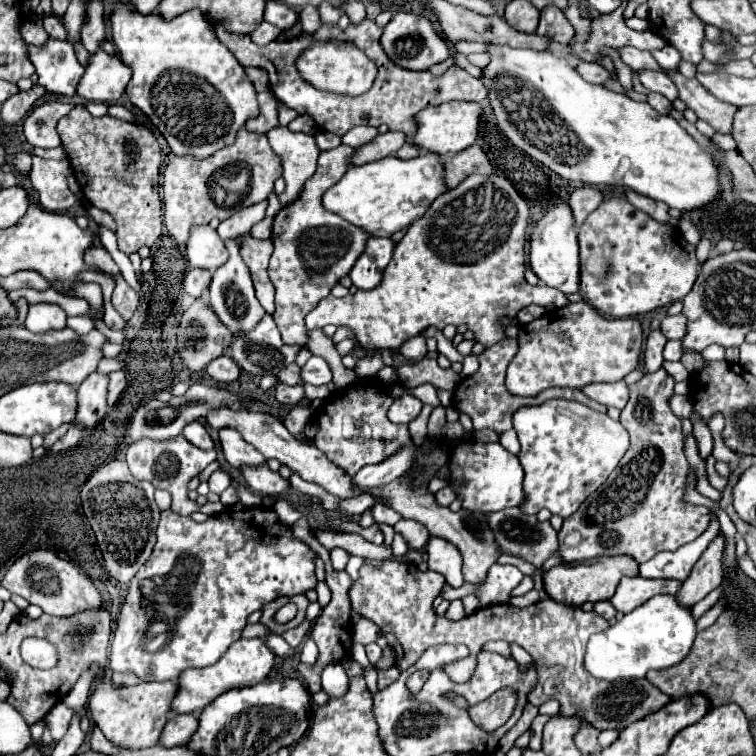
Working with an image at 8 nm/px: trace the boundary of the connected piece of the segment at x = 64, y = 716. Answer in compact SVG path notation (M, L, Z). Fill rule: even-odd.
M58 702L54 708L50 708L50 712L44 716L44 720L48 722L48 726L50 726L50 732L52 732L52 736L54 736L54 740L58 742L64 734L66 734L66 724L70 722L70 712L68 712L70 708L66 708L66 704L64 702Z

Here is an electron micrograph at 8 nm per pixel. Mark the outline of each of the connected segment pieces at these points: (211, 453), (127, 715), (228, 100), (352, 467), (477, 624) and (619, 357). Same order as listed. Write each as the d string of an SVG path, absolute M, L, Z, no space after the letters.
M176 436L174 440L138 440L134 444L128 446L126 450L126 462L130 466L130 472L138 478L138 480L148 480L152 482L156 488L168 490L172 494L172 510L176 514L182 516L190 516L192 512L200 510L200 512L212 516L223 512L226 507L220 501L211 503L207 502L206 506L198 508L196 502L188 500L188 490L186 484L198 476L208 464L212 464L216 460L216 450L200 450L194 444L190 444L184 436Z
M98 680L94 684L88 708L96 726L118 748L150 748L158 744L160 732L170 712L170 702L176 694L176 682L148 682L144 686L114 686L112 682Z
M124 4L116 6L116 12L110 18L112 22L112 40L118 48L122 62L132 70L130 84L126 94L134 106L138 106L158 132L166 138L168 146L176 156L192 156L204 160L214 152L234 144L238 130L254 116L258 116L256 88L244 74L244 66L234 60L232 52L216 38L214 26L198 10L184 12L174 20L166 22L158 14L142 16L128 10Z
M358 382L346 392L330 396L324 400L322 408L316 412L320 422L320 432L314 438L314 444L350 476L354 476L366 464L376 464L392 456L402 446L410 444L408 426L394 424L386 418L386 412L392 404L392 398L386 390L374 384Z
M384 562L384 566L378 568L364 564L360 568L360 578L350 588L352 608L380 628L382 636L388 640L388 646L396 654L396 666L400 670L410 668L412 658L430 646L464 644L472 654L476 654L490 640L506 640L520 644L538 664L538 684L528 694L528 702L540 706L546 700L558 700L560 714L580 718L592 724L596 730L624 730L632 722L658 712L670 702L670 696L660 692L646 678L614 684L594 678L584 668L588 638L594 632L602 632L610 626L610 622L600 618L596 612L584 612L580 608L570 608L546 598L526 608L494 604L490 608L480 608L472 616L452 622L448 618L436 616L432 606L444 584L444 576L438 576L438 572L432 570L422 572L412 562Z
M588 302L566 304L566 308L556 308L552 312L546 312L542 318L520 326L518 352L508 366L506 388L514 396L534 398L542 390L552 386L584 388L586 384L592 382L618 382L638 368L640 348L642 348L642 326L636 318L606 318L600 316Z

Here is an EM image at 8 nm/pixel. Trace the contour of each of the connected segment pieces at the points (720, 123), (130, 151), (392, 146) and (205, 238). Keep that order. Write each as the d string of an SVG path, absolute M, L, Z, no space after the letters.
M664 70L664 72L666 72L666 76L670 76L674 80L676 88L678 88L678 98L688 108L692 108L698 114L698 118L706 120L722 134L732 132L732 116L738 110L736 106L716 100L710 92L706 92L706 88L702 88L698 84L698 80L686 78L678 70Z
M76 106L68 116L60 118L56 130L60 134L62 146L68 154L70 166L72 166L74 176L82 188L84 198L92 206L108 212L114 218L118 248L124 254L132 254L142 246L152 248L160 240L160 232L163 228L163 205L159 194L162 151L152 130L142 124L124 122L124 120L112 118L112 116L92 118L84 106Z
M386 132L386 134L378 134L372 142L360 146L354 150L354 156L350 158L352 164L360 166L366 162L374 162L374 160L382 160L386 156L390 156L392 152L396 152L398 148L402 148L406 142L406 136L402 132Z
M194 226L186 246L186 256L192 268L214 272L218 266L226 264L228 250L216 230L212 230L210 226Z

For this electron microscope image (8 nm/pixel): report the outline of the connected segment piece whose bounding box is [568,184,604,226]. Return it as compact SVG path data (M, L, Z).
M588 184L574 188L570 192L570 200L568 202L570 202L570 208L574 212L576 226L580 226L586 220L586 216L600 206L602 200L604 200L602 192L596 190L596 188L592 188L592 186L588 186Z

